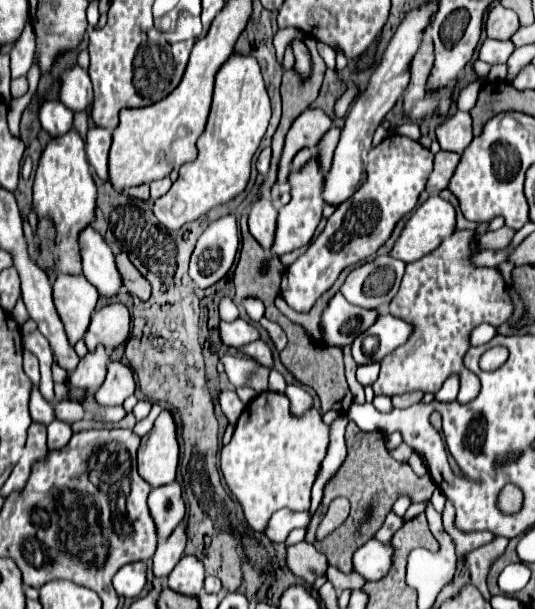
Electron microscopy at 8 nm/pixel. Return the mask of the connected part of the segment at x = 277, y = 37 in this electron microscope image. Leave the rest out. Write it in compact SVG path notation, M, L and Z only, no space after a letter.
M296 28L279 29L274 35L273 44L276 50L276 58L282 66L282 60L287 45L295 38L303 40L305 33Z

